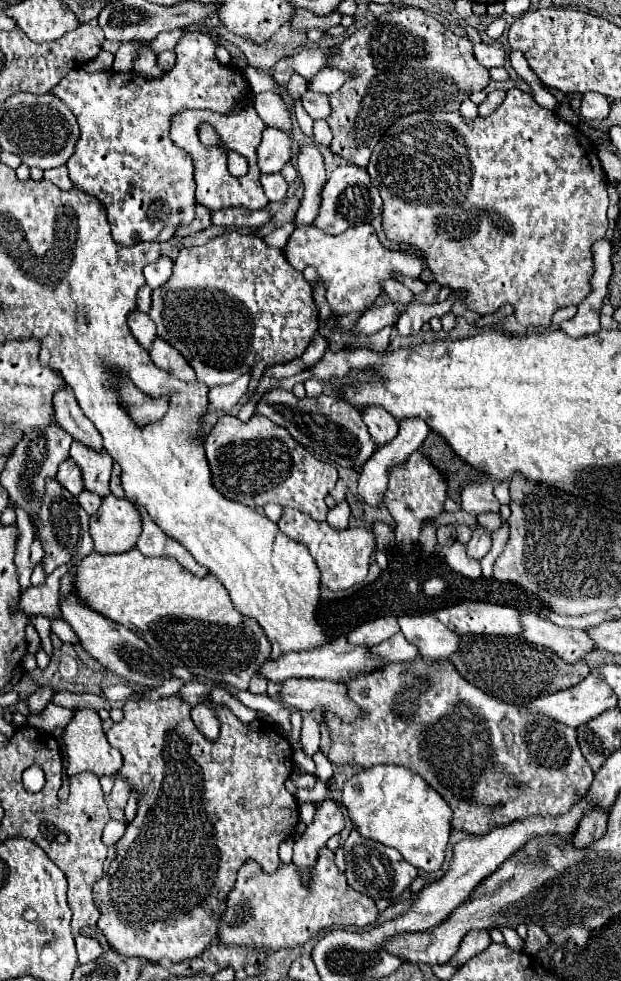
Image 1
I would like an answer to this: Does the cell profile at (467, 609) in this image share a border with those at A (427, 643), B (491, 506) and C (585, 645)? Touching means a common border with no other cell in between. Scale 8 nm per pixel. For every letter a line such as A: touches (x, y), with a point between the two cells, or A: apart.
A: touches (445, 625)
B: apart
C: touches (521, 624)

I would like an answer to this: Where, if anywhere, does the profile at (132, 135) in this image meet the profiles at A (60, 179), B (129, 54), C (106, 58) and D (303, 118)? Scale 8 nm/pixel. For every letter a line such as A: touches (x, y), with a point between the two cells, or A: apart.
A: touches (69, 175)
B: touches (121, 72)
C: touches (95, 71)
D: apart

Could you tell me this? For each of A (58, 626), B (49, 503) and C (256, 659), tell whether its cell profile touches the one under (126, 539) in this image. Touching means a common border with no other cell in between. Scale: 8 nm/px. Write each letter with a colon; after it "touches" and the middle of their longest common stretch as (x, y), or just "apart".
A: apart
B: touches (89, 534)
C: touches (114, 553)

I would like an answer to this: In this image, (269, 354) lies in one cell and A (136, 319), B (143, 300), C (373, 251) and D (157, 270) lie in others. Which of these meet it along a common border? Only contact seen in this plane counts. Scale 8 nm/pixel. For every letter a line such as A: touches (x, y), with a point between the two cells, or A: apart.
A: touches (154, 323)
B: touches (151, 301)
C: touches (290, 262)
D: touches (167, 281)

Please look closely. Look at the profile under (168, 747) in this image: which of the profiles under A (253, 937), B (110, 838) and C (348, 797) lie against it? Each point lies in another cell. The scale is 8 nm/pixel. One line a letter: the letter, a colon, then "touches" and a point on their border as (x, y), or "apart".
A: touches (235, 883)
B: touches (123, 834)
C: apart

